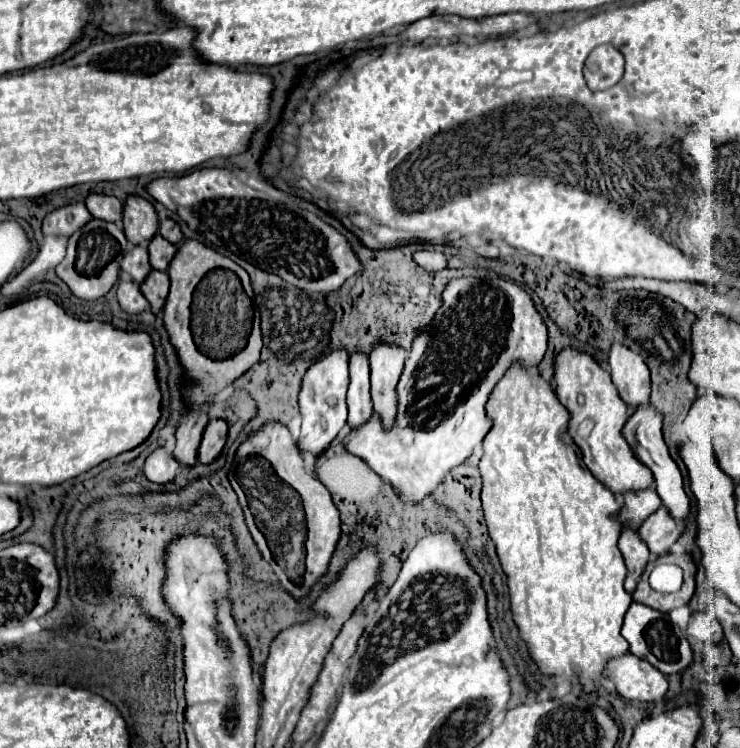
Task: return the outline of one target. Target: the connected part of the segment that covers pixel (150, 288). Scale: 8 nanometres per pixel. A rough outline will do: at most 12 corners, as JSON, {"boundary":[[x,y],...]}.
{"boundary":[[151,270],[141,292],[159,314],[169,292],[169,276]]}

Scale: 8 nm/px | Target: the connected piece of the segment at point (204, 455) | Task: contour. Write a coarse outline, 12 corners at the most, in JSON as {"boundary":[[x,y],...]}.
{"boundary":[[227,422],[205,428],[199,462],[215,462],[227,444]]}

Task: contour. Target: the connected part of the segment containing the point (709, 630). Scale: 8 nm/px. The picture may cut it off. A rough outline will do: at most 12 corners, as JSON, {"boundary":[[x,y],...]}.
{"boundary":[[693,612],[687,634],[717,644],[721,624],[705,612]]}

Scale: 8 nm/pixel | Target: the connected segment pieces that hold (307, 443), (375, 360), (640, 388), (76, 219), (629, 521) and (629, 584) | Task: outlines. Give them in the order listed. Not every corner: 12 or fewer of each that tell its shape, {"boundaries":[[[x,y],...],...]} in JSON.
{"boundaries":[[[347,356],[305,374],[299,396],[303,454],[323,456],[347,422]],[[373,348],[371,398],[387,430],[397,418],[397,384],[407,352]],[[613,344],[609,366],[619,396],[651,404],[651,376],[637,352]],[[85,202],[45,216],[43,234],[71,236],[91,220]],[[655,488],[625,492],[617,512],[621,532],[639,528],[661,498]],[[625,530],[619,550],[627,566],[625,590],[631,594],[649,562],[637,532]]]}

